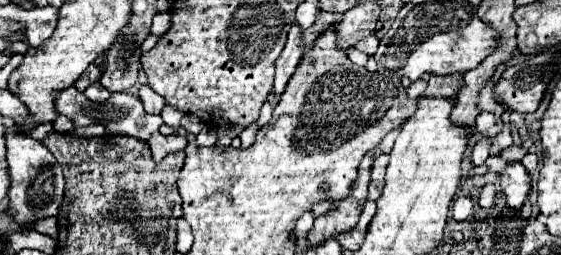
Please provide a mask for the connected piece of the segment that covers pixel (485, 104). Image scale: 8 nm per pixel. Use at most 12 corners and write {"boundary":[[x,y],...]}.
{"boundary":[[494,77],[482,87],[478,109],[496,113],[504,113],[500,105],[496,105],[492,97]]}

